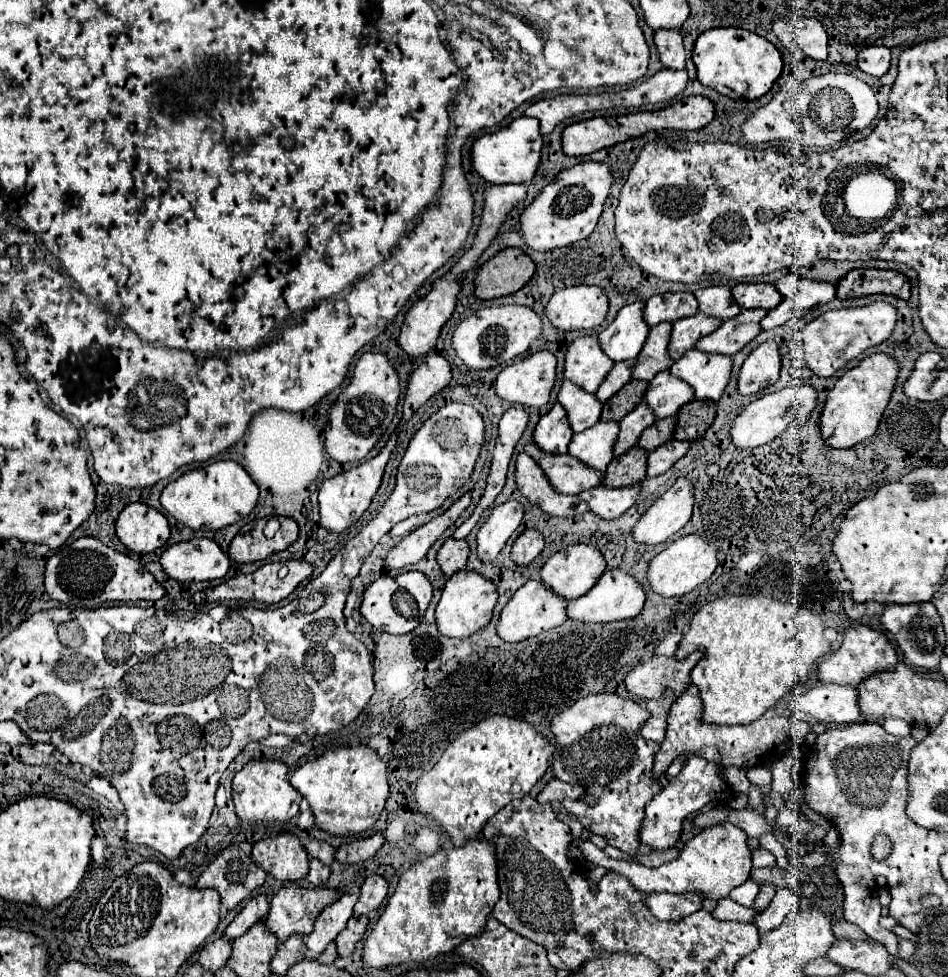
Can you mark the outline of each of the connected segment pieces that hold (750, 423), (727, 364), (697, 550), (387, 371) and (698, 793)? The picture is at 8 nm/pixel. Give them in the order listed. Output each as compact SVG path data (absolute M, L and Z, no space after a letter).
M795 385L795 387L785 387L775 393L767 393L759 399L755 399L751 405L747 405L741 415L733 421L731 425L731 441L739 449L749 449L749 447L759 447L775 437L779 437L797 417L799 423L805 423L811 411L817 405L817 389L811 385Z
M691 349L679 361L675 361L669 371L687 381L695 389L697 399L719 401L731 379L731 367L733 359L729 355Z
M685 535L677 541L673 541L649 565L647 579L649 579L651 589L663 597L675 597L675 595L691 593L695 587L705 583L713 575L713 571L717 569L717 565L719 565L717 553L719 553L717 545L707 541L705 537L699 537L699 535Z
M363 353L355 365L349 387L339 395L329 415L329 431L325 433L325 449L339 463L361 461L377 445L391 425L401 395L399 373L383 353Z
M691 755L687 759L687 763L683 765L681 773L675 779L671 779L669 785L663 787L655 799L651 799L647 803L639 839L641 839L641 843L651 845L655 851L669 849L679 839L681 825L687 815L699 811L701 807L705 807L709 803L729 803L731 799L735 799L735 791L727 785L727 781L721 779L721 767L711 761L705 761L703 757Z

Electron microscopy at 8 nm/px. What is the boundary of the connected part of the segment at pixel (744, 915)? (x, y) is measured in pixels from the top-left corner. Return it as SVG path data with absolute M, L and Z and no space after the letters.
M725 897L719 901L717 909L713 911L715 919L729 919L729 921L741 921L741 923L755 923L755 911L747 909L739 903L735 903L733 899Z

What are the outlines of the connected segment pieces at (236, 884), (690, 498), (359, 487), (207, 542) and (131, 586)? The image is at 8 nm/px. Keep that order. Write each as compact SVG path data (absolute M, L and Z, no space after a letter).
M243 841L243 843L237 843L237 845L231 845L231 847L223 849L217 855L217 859L201 873L201 877L197 879L195 887L199 887L199 889L203 889L203 887L217 889L219 895L221 895L221 905L225 909L233 909L239 901L249 899L253 895L253 891L263 885L265 875L267 875L267 871L261 869L251 857L251 843Z
M679 477L639 519L633 537L639 543L663 543L677 533L693 515L695 489L687 477Z
M393 432L389 440L380 453L361 463L359 467L339 473L331 479L325 479L321 489L319 489L319 505L321 505L321 525L327 527L329 531L345 531L347 527L351 527L355 521L359 521L359 517L367 511L367 507L371 505L373 495L377 493L379 485L381 485L381 477L385 473L385 465L387 465L392 452L394 451L398 439L398 432Z
M207 537L181 541L161 555L165 573L177 581L223 579L229 571L229 557Z
M81 537L65 551L49 557L45 567L45 589L51 599L73 609L95 609L107 601L157 601L165 595L165 589L143 565L139 565L139 561L103 545L95 537Z

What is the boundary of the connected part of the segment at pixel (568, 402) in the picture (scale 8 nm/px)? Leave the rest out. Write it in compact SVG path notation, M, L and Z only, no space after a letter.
M563 381L557 399L565 407L571 429L575 433L589 429L601 417L601 403L597 401L597 397L571 381Z

